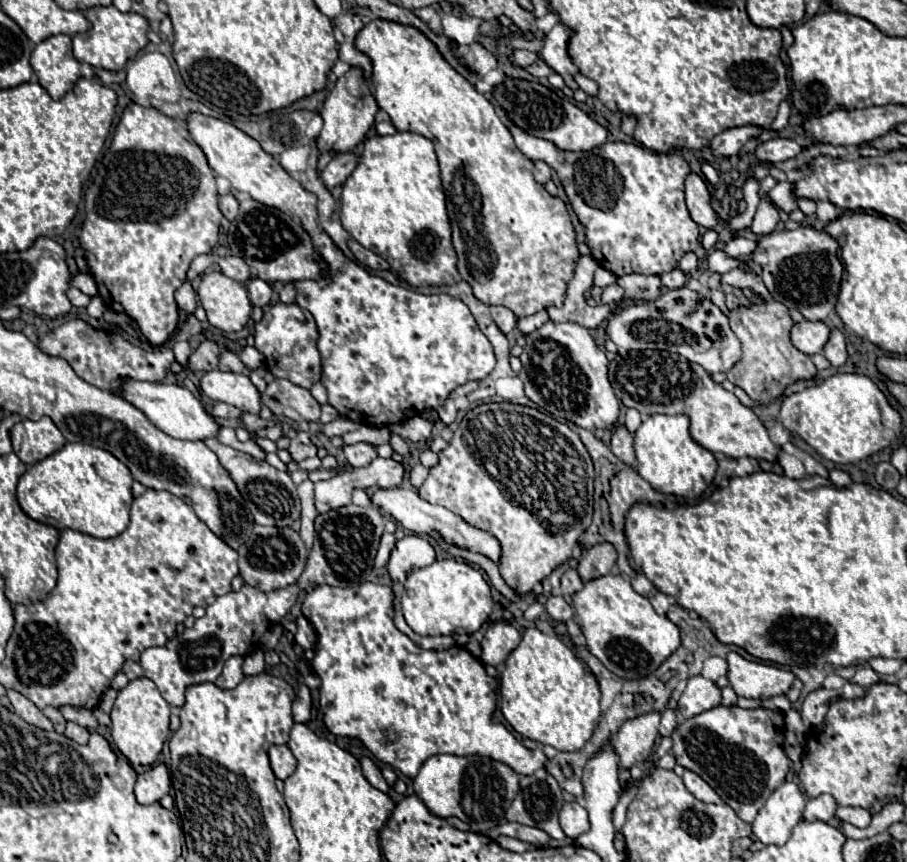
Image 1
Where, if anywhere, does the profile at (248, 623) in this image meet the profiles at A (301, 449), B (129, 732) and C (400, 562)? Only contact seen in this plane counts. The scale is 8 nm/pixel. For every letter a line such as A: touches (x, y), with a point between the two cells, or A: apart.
A: apart
B: touches (159, 691)
C: apart

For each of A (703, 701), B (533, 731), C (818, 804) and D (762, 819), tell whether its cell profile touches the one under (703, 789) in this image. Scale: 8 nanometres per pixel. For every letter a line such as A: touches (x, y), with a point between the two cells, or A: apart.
A: apart
B: apart
C: apart
D: apart

